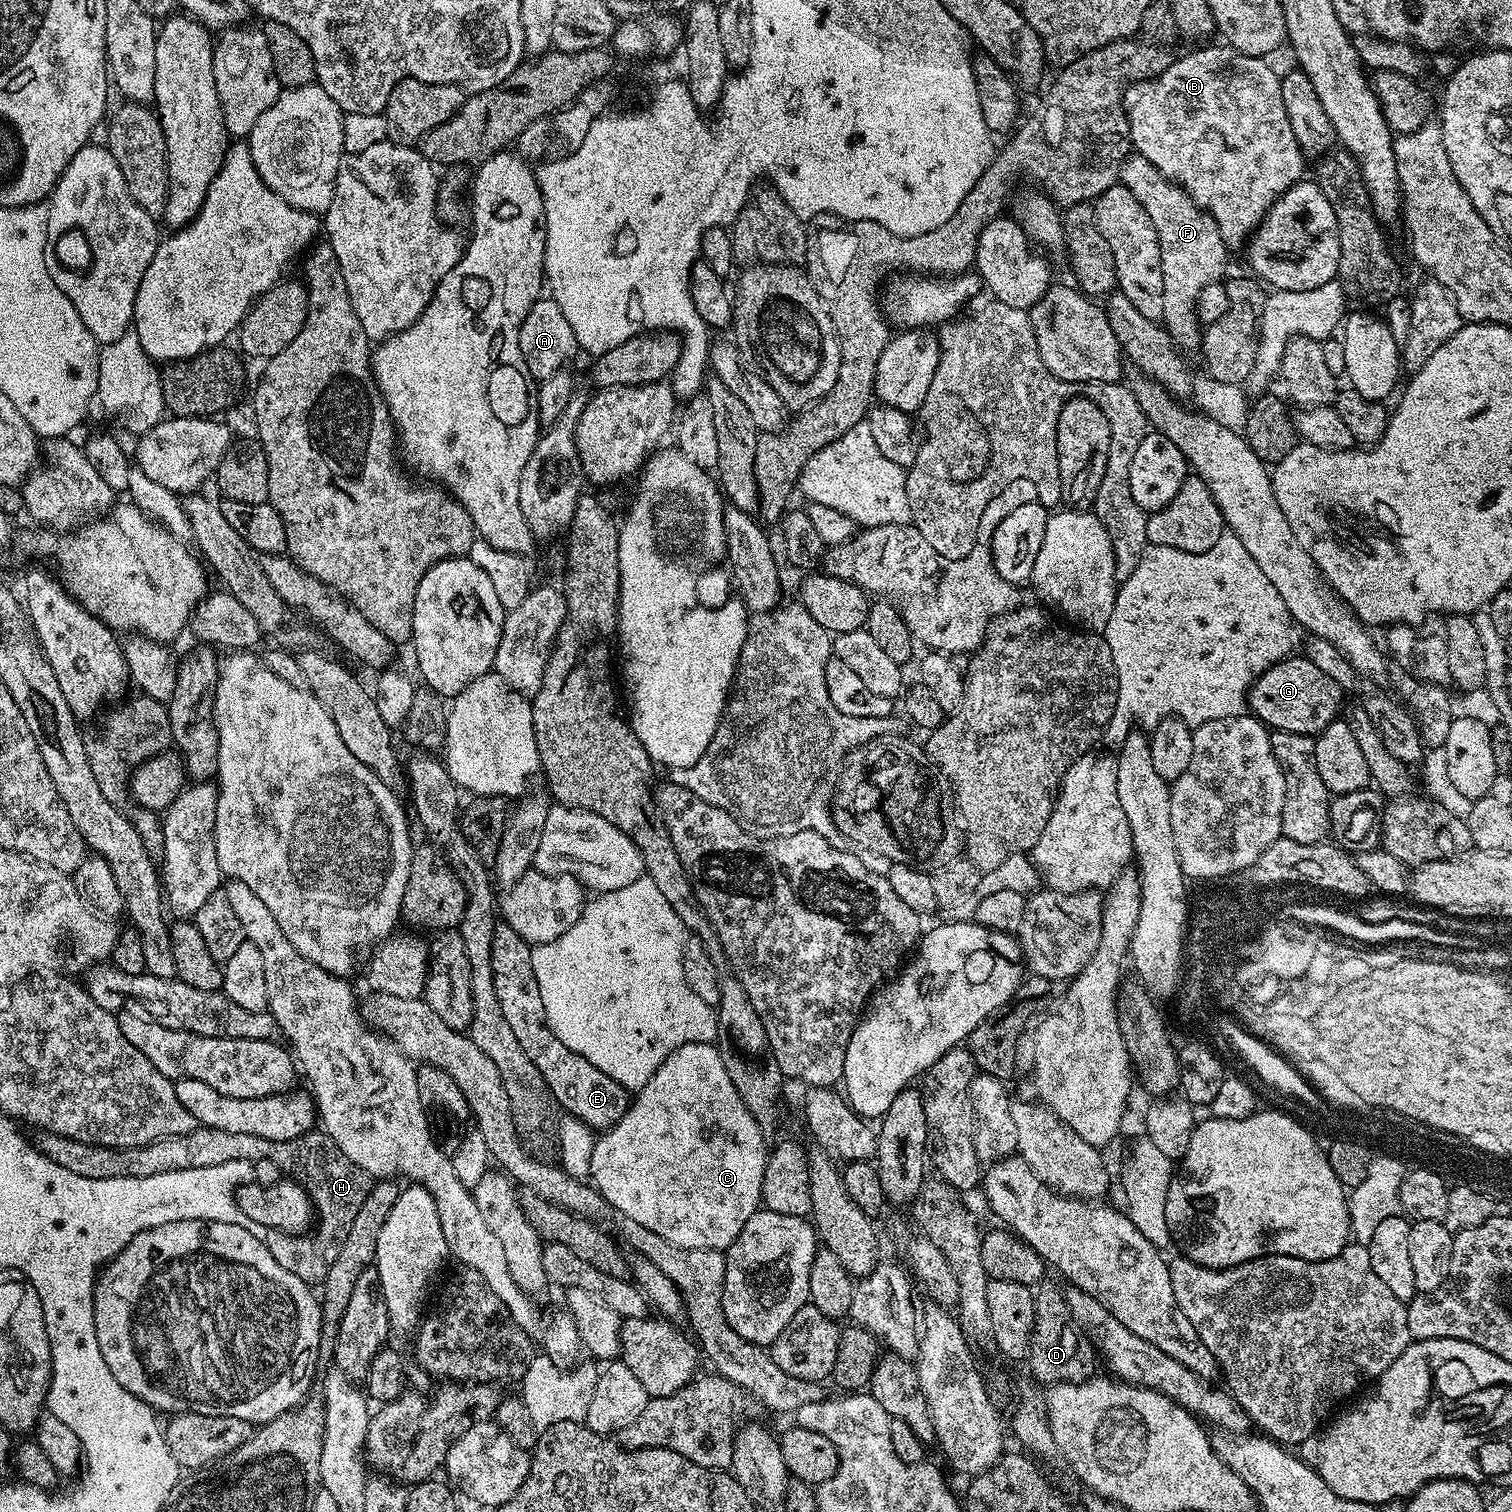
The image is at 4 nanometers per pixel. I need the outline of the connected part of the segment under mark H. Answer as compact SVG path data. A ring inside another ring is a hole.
M198 1126L184 1136L167 1136L140 1147L100 1147L97 1144L82 1143L53 1132L41 1133L38 1147L55 1164L71 1170L84 1178L148 1178L171 1170L194 1170L202 1166L222 1166L222 1162L239 1160L269 1160L280 1167L289 1180L295 1180L308 1192L312 1207L318 1219L307 1234L284 1234L279 1237L281 1248L275 1249L278 1266L290 1270L310 1286L319 1285L326 1278L346 1234L350 1222L358 1214L362 1202L366 1202L374 1180L364 1172L323 1130L313 1130L286 1142L274 1142L270 1138L258 1138L258 1134L230 1134L226 1130L214 1130Z

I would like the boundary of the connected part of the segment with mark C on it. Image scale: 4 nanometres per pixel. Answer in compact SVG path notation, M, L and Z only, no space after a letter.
M715 1043L687 1044L674 1050L674 1054L670 1054L666 1058L666 1062L662 1062L662 1066L658 1066L658 1070L650 1078L650 1082L646 1082L646 1086L635 1093L634 1099L624 1112L622 1119L597 1139L590 1154L590 1183L597 1192L602 1194L602 1198L606 1198L609 1209L616 1211L617 1208L624 1220L633 1220L638 1222L638 1226L646 1226L646 1230L654 1230L654 1234L658 1234L658 1238L666 1238L666 1242L670 1242L674 1246L694 1250L706 1250L707 1248L727 1250L734 1242L734 1238L738 1238L742 1226L746 1226L750 1214L754 1214L761 1207L762 1178L770 1151L769 1145L764 1145L764 1140L766 1140L766 1133L758 1126L758 1122L746 1106L746 1102L742 1102L738 1090L734 1090L734 1082L730 1082L730 1074L726 1074L726 1066L722 1066L719 1047Z

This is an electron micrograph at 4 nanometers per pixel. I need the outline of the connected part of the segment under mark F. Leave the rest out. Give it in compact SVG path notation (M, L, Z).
M1132 154L1120 167L1119 183L1127 186L1130 194L1142 202L1142 210L1150 214L1154 230L1158 234L1158 246L1162 250L1162 324L1168 329L1177 349L1199 349L1202 344L1202 324L1198 319L1196 299L1198 294L1215 280L1223 281L1224 263L1230 249L1224 243L1215 222L1178 184L1150 166L1146 158Z

